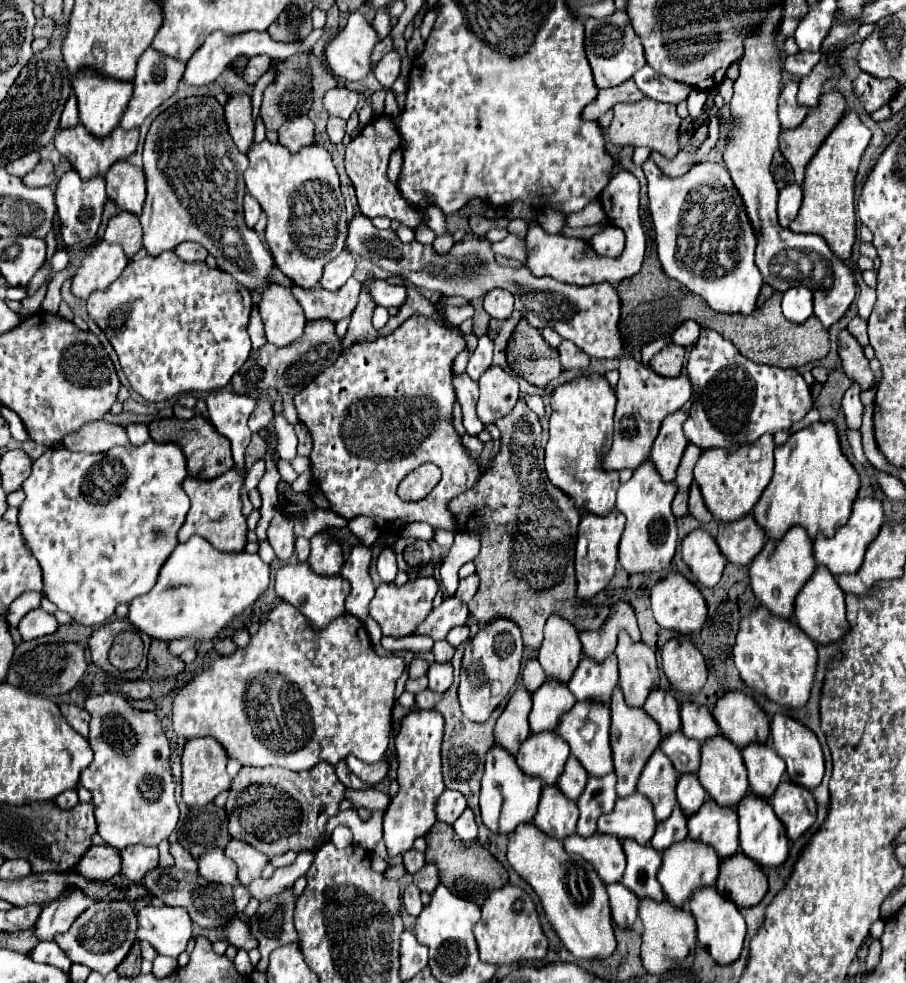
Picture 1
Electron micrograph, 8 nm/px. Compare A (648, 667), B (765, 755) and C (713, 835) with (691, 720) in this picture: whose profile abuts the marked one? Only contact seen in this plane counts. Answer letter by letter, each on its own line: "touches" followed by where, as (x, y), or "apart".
A: apart
B: apart
C: apart

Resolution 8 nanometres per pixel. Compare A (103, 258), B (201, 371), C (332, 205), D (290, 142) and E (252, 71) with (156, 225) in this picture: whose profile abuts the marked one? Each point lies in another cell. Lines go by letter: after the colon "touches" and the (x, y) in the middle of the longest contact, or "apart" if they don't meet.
A: apart
B: touches (235, 278)
C: touches (244, 172)
D: apart
E: apart

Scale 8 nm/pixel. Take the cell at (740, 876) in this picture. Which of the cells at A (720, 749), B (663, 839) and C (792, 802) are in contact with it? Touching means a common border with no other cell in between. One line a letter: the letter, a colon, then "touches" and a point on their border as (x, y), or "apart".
A: apart
B: apart
C: apart

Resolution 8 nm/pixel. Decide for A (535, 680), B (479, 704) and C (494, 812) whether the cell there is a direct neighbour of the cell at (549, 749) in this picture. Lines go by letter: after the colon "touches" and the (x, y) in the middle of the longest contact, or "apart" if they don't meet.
A: apart
B: apart
C: touches (526, 772)

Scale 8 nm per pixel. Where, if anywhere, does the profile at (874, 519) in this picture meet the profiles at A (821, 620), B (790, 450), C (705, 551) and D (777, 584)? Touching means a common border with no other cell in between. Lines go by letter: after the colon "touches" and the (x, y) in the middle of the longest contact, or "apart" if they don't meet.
A: touches (828, 569)
B: touches (839, 527)
C: apart
D: touches (813, 552)

